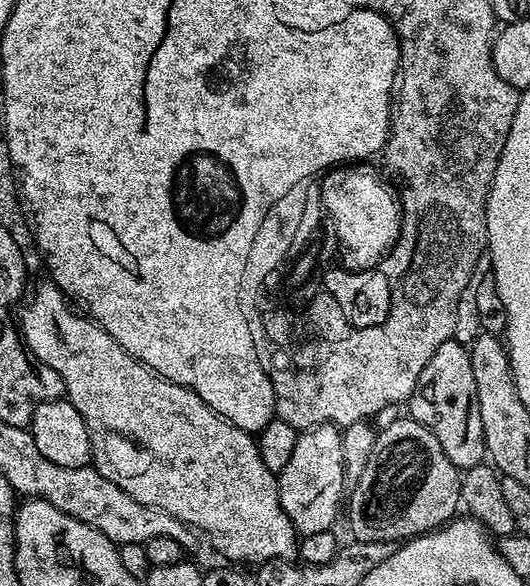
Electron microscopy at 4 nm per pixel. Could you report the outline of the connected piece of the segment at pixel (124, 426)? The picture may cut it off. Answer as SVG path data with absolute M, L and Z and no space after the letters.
M51 282L40 284L33 292L31 289L30 299L23 305L24 313L21 314L20 320L18 319L18 331L33 357L41 360L46 366L50 366L50 370L54 370L62 378L66 399L75 406L78 414L82 414L82 422L86 422L86 430L92 443L92 464L102 474L102 478L110 478L110 482L114 482L114 486L126 490L126 494L130 494L130 498L134 498L146 506L166 510L166 514L178 518L189 528L196 529L197 533L204 535L205 532L209 542L228 559L225 561L241 560L244 564L252 564L251 566L262 565L268 560L295 561L298 556L298 533L296 527L290 522L290 518L286 518L286 510L282 510L277 473L266 470L266 462L262 462L257 437L253 433L234 426L214 410L210 410L210 406L206 406L206 402L202 402L202 398L198 398L198 394L194 394L189 388L178 386L174 382L162 378L145 364L139 364L129 352L122 350L122 346L118 346L118 342L114 342L114 338L110 338L110 334L106 334L106 330L102 330L95 320L79 311L71 312L68 307L70 307L69 301L55 284Z

